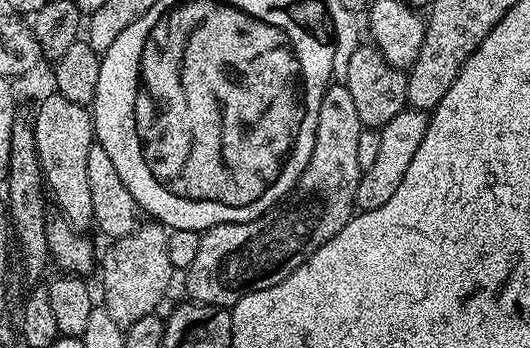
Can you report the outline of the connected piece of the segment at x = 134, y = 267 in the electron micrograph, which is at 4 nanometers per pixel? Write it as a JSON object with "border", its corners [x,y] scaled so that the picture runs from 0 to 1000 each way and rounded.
{"border":[[[279,635],[279,644],[258,649],[255,664],[247,664],[238,681],[217,690],[209,701],[211,713],[204,724],[194,724],[192,767],[196,756],[196,859],[194,882],[204,891],[208,911],[223,922],[223,934],[240,945],[253,934],[253,922],[262,922],[268,911],[289,902],[298,876],[319,845],[317,822],[325,813],[328,782],[321,761],[321,716],[313,716],[313,681],[317,664],[304,644],[292,635]]]}

